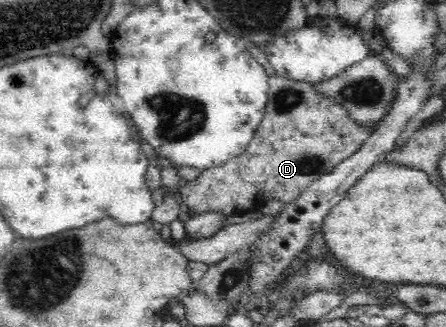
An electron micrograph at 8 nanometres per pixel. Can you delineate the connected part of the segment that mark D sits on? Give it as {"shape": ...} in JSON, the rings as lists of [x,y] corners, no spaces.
{"shape":[[[277,75],[268,78],[268,102],[265,116],[259,124],[255,137],[247,144],[247,152],[239,158],[227,160],[223,166],[213,166],[201,171],[196,180],[187,182],[177,191],[180,202],[186,204],[191,215],[195,213],[219,211],[231,216],[254,212],[269,200],[277,199],[289,204],[301,196],[303,190],[311,186],[311,182],[329,174],[345,159],[353,156],[371,134],[371,126],[357,123],[345,107],[333,98],[319,93],[313,83],[294,81]]]}

